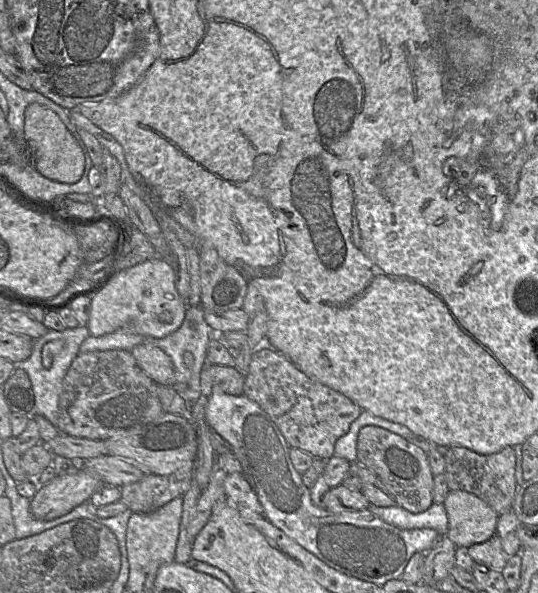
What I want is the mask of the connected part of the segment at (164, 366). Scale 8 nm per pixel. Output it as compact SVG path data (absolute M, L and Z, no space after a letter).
M142 343L136 345L131 353L138 366L156 384L174 386L174 365L172 359L163 350L151 343Z

